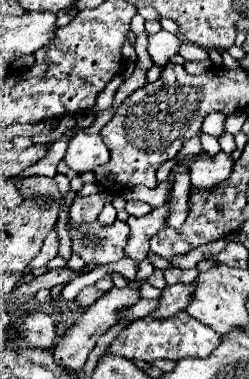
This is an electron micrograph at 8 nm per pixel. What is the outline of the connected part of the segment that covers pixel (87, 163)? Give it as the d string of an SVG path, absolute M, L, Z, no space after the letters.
M76 133L66 149L66 165L78 173L86 173L92 171L98 165L108 163L110 159L110 151L104 145L102 137L98 133Z

